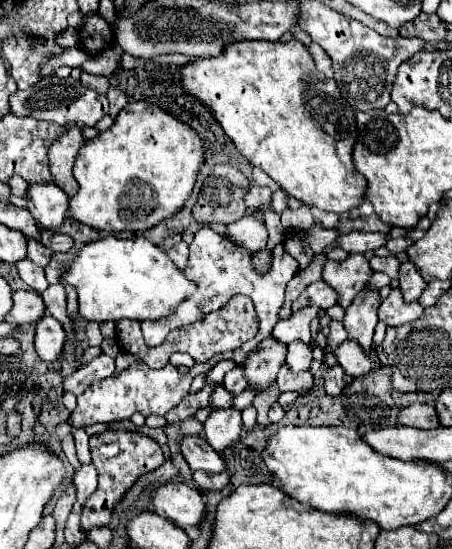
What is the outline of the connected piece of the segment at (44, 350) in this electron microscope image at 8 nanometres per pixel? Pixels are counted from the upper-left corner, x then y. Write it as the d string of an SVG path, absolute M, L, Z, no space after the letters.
M45 314L35 328L35 350L39 358L43 358L49 364L59 362L63 354L63 342L65 342L63 326L59 324L59 320Z

